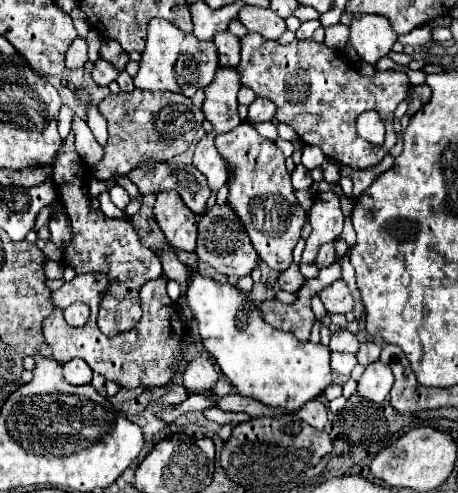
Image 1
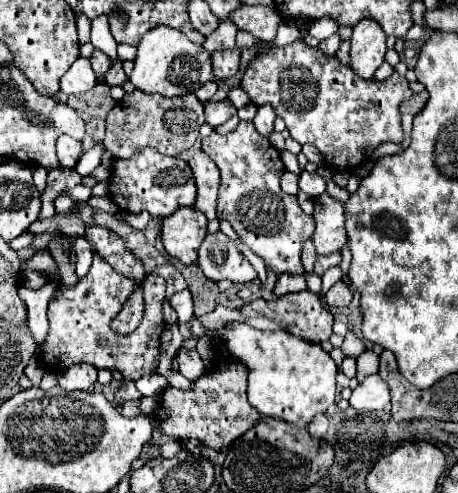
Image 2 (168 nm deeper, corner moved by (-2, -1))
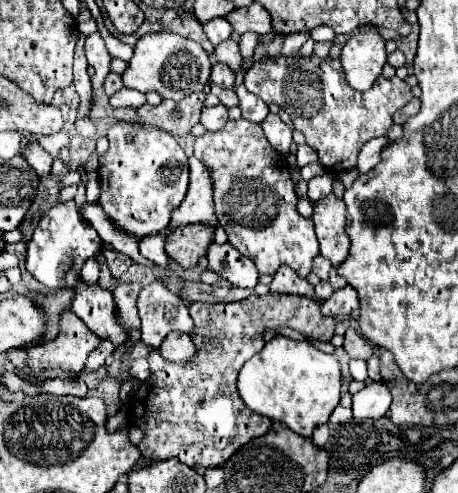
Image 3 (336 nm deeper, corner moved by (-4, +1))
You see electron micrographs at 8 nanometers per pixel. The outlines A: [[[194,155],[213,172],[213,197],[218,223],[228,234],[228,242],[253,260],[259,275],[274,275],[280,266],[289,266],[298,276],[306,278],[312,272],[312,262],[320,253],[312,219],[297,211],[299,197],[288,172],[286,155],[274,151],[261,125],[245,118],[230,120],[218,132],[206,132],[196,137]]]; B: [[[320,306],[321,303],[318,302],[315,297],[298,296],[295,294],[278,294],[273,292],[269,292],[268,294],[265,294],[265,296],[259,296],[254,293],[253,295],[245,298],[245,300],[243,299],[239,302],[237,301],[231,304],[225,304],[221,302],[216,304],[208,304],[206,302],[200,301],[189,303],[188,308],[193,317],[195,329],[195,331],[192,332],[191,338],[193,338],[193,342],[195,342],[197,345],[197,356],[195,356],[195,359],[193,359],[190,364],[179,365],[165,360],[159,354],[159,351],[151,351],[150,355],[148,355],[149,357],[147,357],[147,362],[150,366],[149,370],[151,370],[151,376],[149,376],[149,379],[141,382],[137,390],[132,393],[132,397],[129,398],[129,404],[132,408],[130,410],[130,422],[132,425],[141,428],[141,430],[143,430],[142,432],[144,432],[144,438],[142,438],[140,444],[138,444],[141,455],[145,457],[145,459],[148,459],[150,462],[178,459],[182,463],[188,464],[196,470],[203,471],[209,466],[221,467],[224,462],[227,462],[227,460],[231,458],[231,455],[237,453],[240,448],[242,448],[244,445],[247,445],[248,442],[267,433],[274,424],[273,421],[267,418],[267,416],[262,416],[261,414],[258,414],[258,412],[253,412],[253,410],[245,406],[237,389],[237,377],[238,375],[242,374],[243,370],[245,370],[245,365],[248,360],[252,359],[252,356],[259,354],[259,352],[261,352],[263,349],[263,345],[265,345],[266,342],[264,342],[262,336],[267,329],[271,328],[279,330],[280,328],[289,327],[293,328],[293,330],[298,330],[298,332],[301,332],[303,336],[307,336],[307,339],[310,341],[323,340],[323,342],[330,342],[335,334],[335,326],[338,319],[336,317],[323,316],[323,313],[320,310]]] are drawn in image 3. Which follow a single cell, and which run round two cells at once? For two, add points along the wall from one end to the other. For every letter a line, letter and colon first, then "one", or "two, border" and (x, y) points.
A: one
B: one

